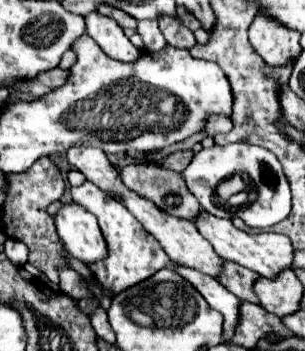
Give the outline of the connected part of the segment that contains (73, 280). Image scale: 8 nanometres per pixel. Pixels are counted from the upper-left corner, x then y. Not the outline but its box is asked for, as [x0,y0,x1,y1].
[59,266,93,300]

